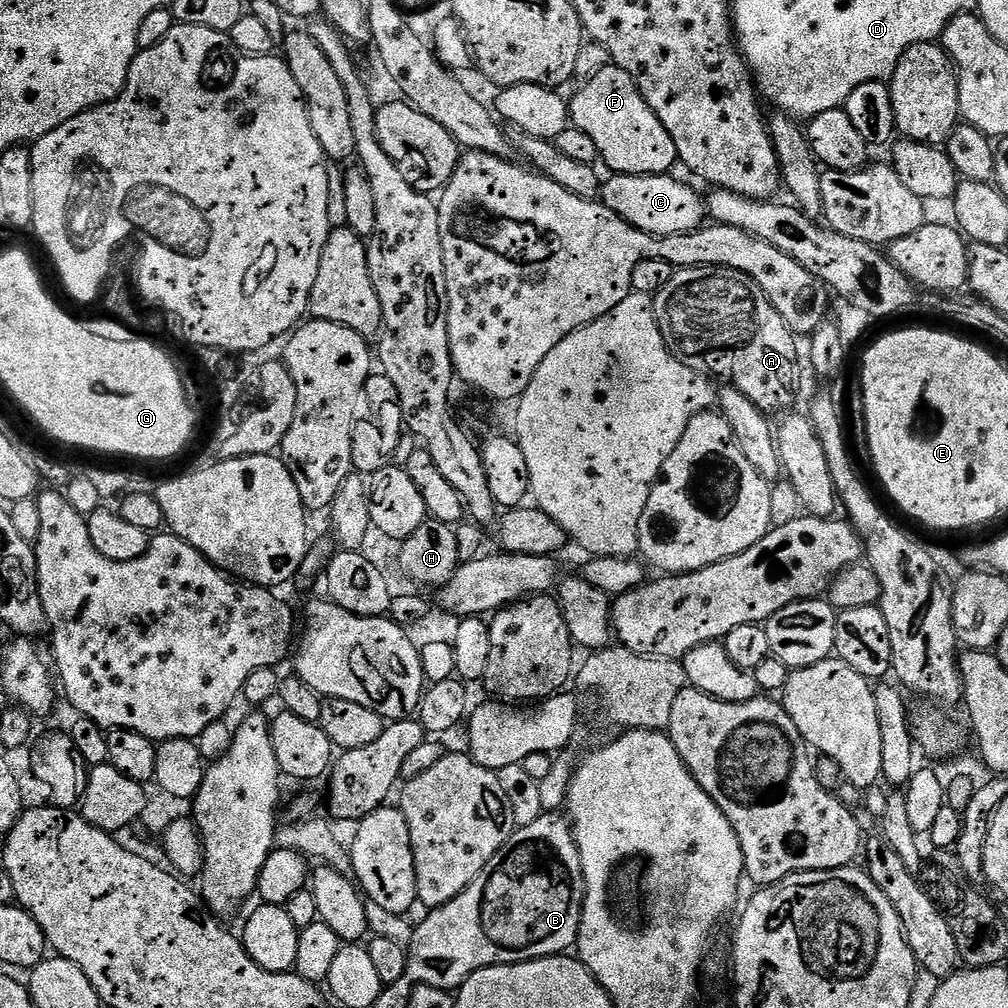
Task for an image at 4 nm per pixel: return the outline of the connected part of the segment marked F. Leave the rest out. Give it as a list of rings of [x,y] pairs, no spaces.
[[[609,66],[585,79],[581,84],[584,85],[577,90],[576,97],[571,97],[570,100],[570,124],[571,127],[582,130],[590,134],[590,138],[594,138],[594,146],[598,146],[600,160],[609,168],[609,173],[622,176],[663,176],[671,173],[672,167],[677,167],[678,157],[674,138],[666,134],[666,126],[658,122],[654,110],[650,110],[646,98],[642,98],[638,86],[630,78],[630,74],[626,74],[626,70]]]

